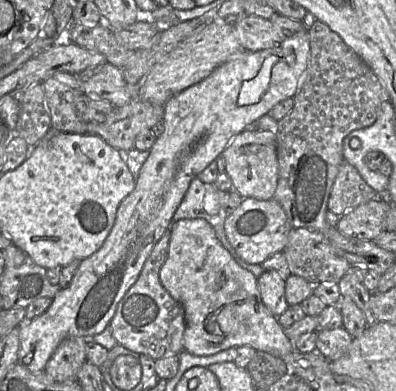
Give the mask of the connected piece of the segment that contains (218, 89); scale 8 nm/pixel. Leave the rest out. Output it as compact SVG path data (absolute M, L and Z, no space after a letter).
M305 28L299 31L298 33L294 34L293 36L286 37L280 44L273 48L258 51L242 51L238 55L232 57L231 59L217 67L208 77L186 88L180 93L174 95L165 103L163 116L164 130L160 136L156 137L153 146L149 150L149 156L143 163L139 175L135 179L135 187L133 191L128 194L119 204L111 231L109 232L102 246L91 256L80 261L79 267L74 277L72 278L70 285L67 288L61 289L57 292L57 294L52 299L51 305L43 314L35 317L30 321L26 321L25 323L19 326L19 350L17 360L18 364L24 366L32 373L43 372L45 370L45 366L48 360L63 340L69 337L93 337L104 331L104 329L110 324L112 318L114 317L119 302L123 299L127 291L137 281L141 270L147 258L149 257L154 245L158 242L158 240L162 237L166 230L170 229L173 215L176 209L178 208L179 204L181 203L183 197L185 196L185 193L189 187L191 180L197 177L197 175L202 172L217 157L221 156L221 153L235 135L245 130L248 125L254 123L263 115L268 114L272 110L272 108L279 102L284 101L287 98L294 97L297 91L299 81L308 67L309 55L309 32L308 29Z

